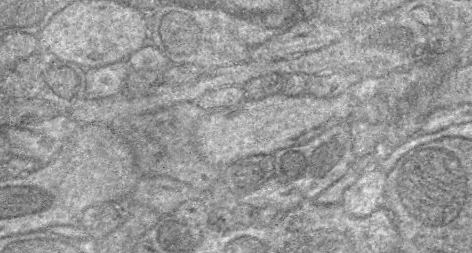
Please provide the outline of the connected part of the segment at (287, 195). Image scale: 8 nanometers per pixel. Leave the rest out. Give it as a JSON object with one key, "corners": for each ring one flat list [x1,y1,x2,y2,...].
{"corners":[[274,176,258,189,237,196,235,202,250,204,258,209,270,205,283,212,288,212,296,208,304,199,297,189,291,188]]}

